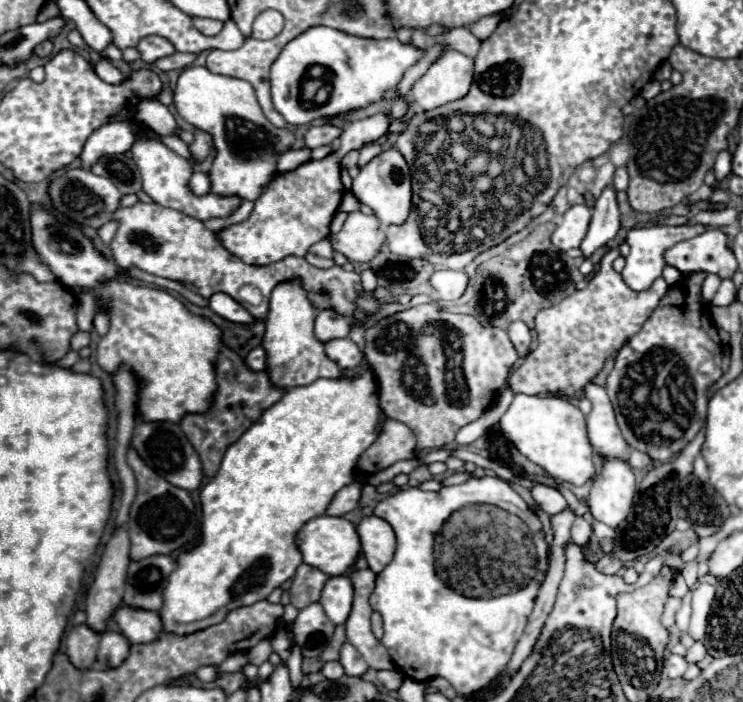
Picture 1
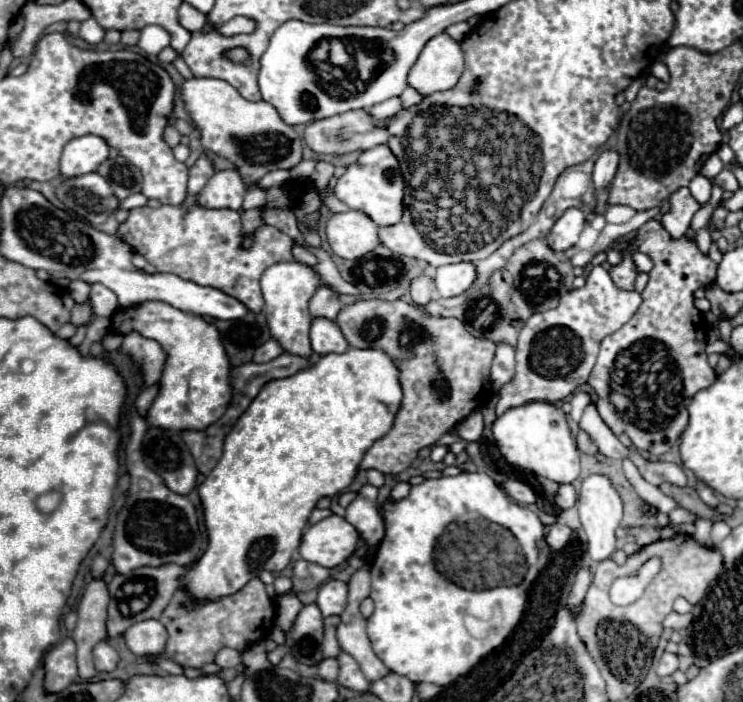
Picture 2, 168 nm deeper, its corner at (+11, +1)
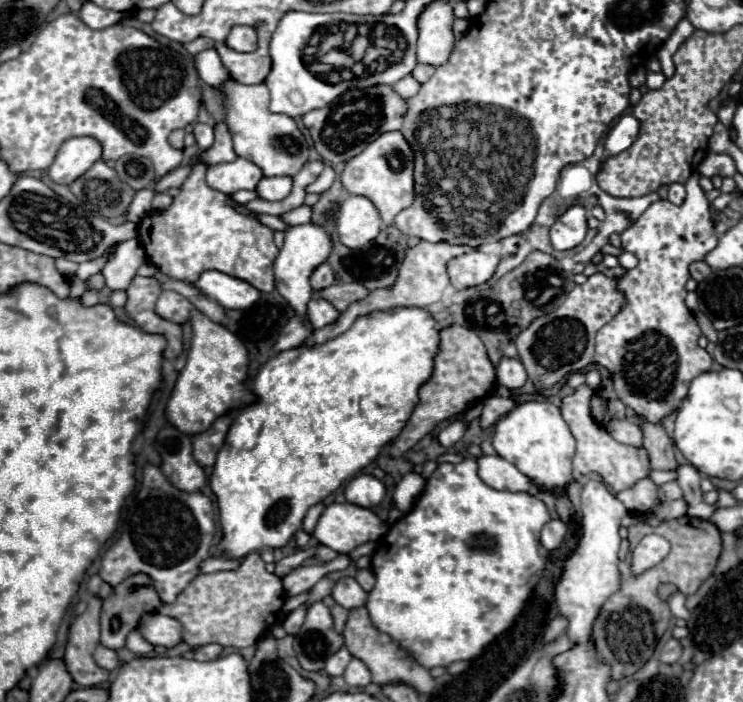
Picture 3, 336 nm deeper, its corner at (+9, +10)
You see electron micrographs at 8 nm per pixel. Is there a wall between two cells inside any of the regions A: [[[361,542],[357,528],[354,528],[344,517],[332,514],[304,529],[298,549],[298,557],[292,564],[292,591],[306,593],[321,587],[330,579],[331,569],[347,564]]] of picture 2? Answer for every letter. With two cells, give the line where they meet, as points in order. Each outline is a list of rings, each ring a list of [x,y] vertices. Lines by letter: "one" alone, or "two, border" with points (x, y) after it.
A: two, border (298, 557), (319, 563), (330, 569)

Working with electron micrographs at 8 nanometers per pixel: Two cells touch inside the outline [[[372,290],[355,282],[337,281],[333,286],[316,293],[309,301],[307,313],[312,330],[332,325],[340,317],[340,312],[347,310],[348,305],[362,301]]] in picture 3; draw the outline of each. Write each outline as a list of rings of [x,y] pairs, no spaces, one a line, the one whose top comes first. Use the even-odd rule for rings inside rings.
[[[337,281],[333,286],[316,293],[317,297],[329,301],[337,311],[347,310],[348,305],[357,301],[362,301],[368,297],[372,290],[367,289],[364,285],[355,282],[340,282]]]
[[[317,296],[309,301],[307,313],[312,330],[332,325],[340,317],[340,311],[337,311],[326,299]]]

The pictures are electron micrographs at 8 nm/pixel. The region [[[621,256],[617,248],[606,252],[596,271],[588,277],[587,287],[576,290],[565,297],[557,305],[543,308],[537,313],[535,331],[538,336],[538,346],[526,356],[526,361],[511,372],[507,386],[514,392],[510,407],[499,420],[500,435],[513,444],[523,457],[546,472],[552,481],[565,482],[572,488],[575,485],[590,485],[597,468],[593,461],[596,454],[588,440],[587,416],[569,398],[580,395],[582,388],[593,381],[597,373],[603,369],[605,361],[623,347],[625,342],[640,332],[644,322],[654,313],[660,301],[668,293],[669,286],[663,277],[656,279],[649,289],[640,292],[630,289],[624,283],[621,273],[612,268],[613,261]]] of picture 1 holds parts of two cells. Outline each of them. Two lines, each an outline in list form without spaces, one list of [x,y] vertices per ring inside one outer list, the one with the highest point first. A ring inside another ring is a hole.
[[[617,248],[610,249],[594,274],[588,277],[586,288],[574,291],[557,305],[537,313],[535,331],[538,346],[527,354],[526,361],[511,372],[507,380],[507,386],[514,394],[553,394],[564,398],[580,395],[582,388],[603,369],[605,361],[640,332],[644,322],[660,306],[669,289],[665,279],[659,277],[649,289],[640,292],[630,289],[621,273],[612,268],[613,261],[619,256]]]
[[[514,394],[510,407],[502,415],[498,424],[501,427],[499,434],[504,436],[509,444],[513,444],[525,459],[544,469],[552,481],[565,482],[572,488],[576,488],[575,485],[584,485],[584,483],[588,486],[592,482],[597,471],[595,461],[593,461],[596,452],[588,440],[587,416],[584,416],[569,398],[553,394]]]

